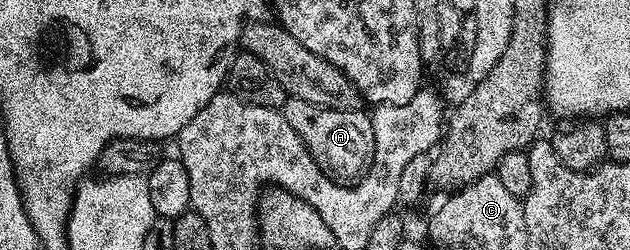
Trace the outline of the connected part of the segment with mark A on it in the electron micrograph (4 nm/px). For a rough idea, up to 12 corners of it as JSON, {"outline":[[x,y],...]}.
{"outline":[[288,98],[282,113],[333,179],[355,179],[376,151],[363,109]]}

